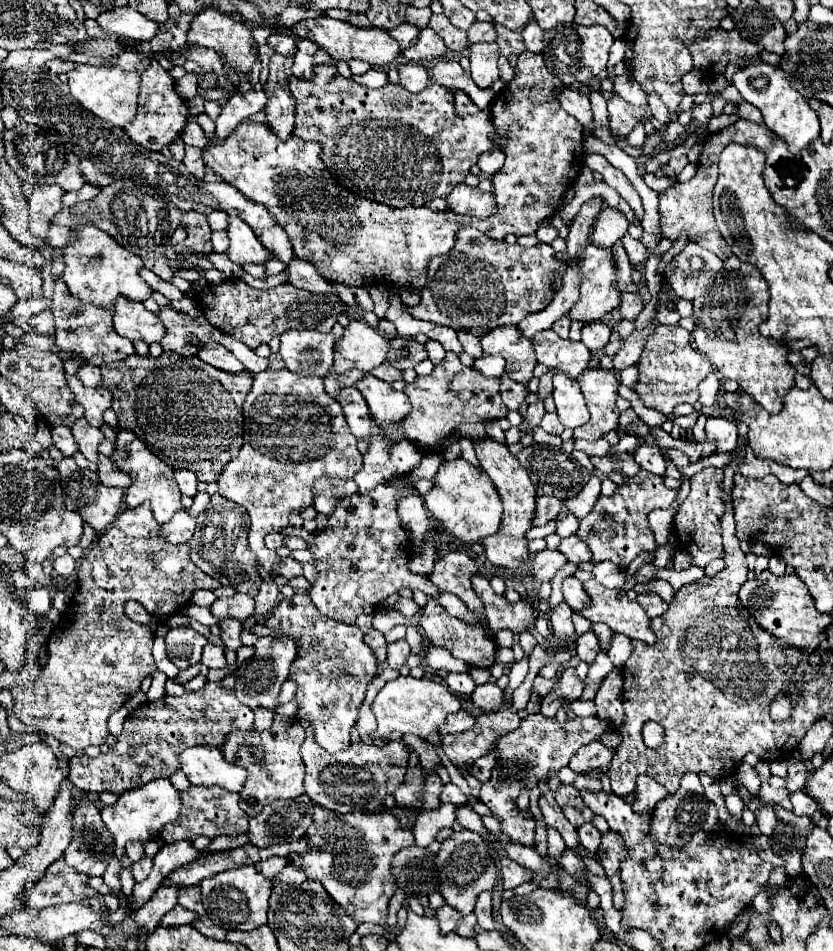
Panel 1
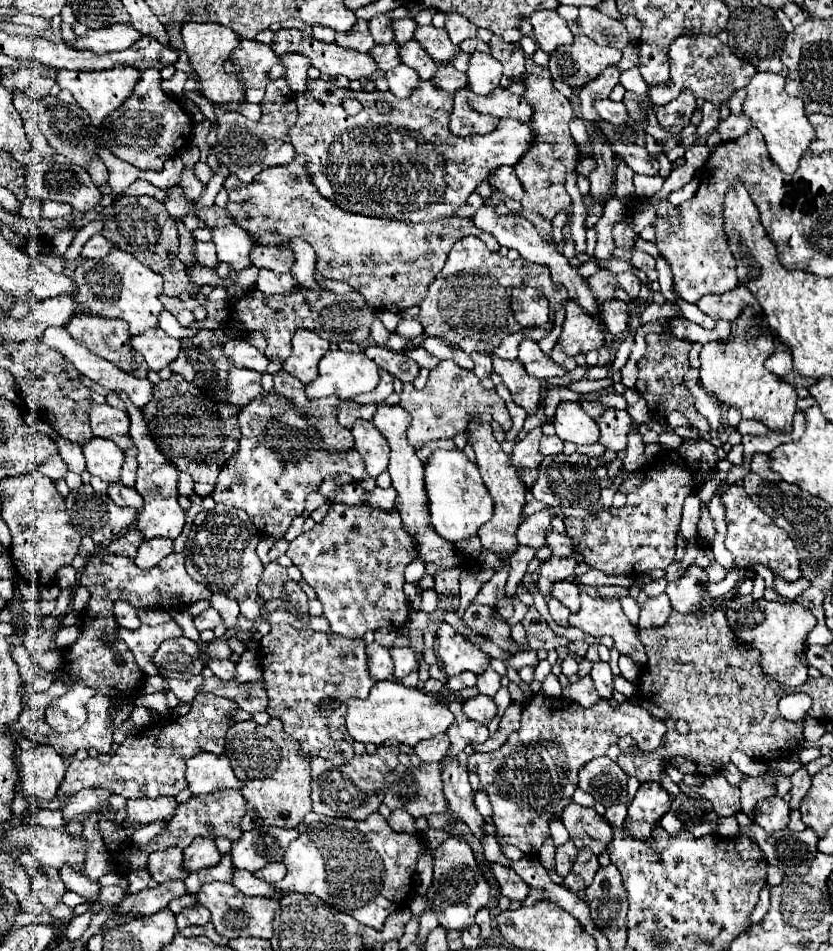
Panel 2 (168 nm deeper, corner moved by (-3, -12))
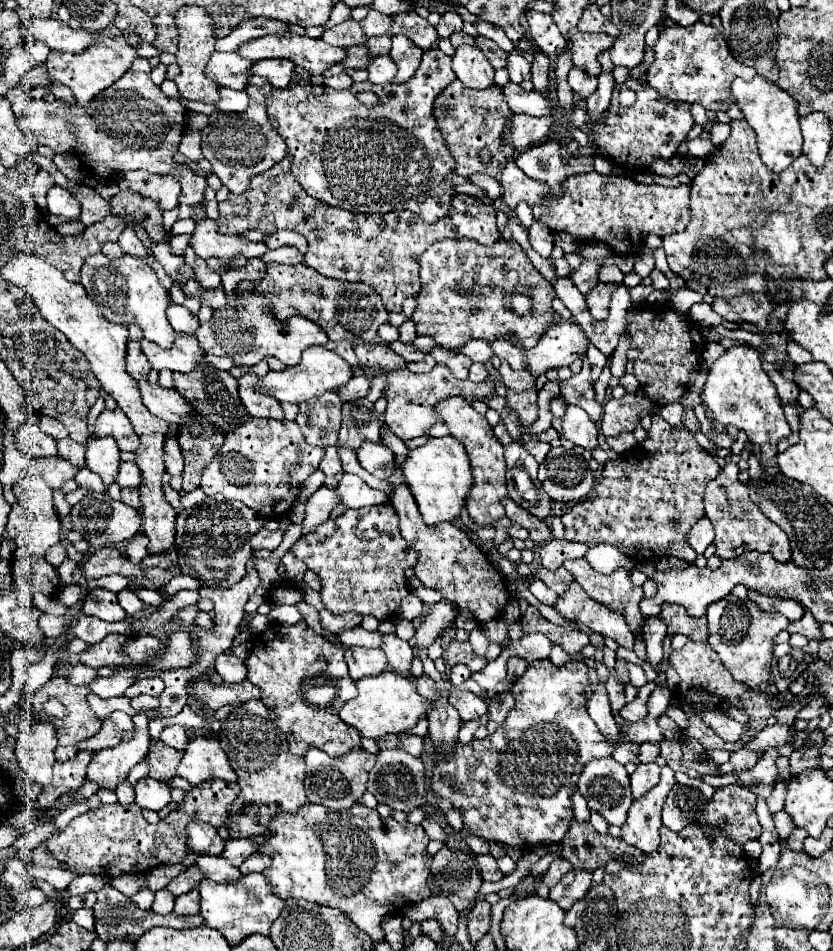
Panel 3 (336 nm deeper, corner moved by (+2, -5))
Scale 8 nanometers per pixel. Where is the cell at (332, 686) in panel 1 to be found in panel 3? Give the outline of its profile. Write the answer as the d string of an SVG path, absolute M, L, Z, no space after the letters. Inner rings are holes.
M298 621L296 625L282 625L282 623L270 623L268 629L254 637L252 641L250 657L246 659L248 667L248 679L262 689L262 703L270 711L270 719L286 733L286 739L290 743L290 753L304 755L308 747L318 747L330 757L346 755L350 749L360 747L360 733L338 719L340 707L356 695L356 683L348 675L348 665L344 663L344 645L336 645L324 635L316 633L312 627L308 627L306 621Z

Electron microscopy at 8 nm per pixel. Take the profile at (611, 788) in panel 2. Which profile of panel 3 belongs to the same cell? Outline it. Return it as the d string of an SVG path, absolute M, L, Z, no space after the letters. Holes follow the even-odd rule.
M612 757L594 759L584 765L578 791L586 797L588 807L606 817L610 825L622 825L632 805L630 779L624 765Z

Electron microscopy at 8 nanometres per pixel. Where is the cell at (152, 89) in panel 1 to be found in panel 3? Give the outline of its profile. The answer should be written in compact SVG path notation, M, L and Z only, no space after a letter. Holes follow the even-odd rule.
M134 59L132 67L112 87L100 91L88 107L66 107L62 101L48 103L46 99L32 99L28 111L18 117L24 133L34 135L40 145L48 145L54 153L76 153L82 163L102 179L120 171L144 169L156 175L176 175L182 181L180 203L200 203L204 199L204 177L190 175L186 165L174 165L172 155L178 151L180 137L186 129L186 109L172 97L166 97L150 79L148 59ZM68 125L74 125L70 131Z

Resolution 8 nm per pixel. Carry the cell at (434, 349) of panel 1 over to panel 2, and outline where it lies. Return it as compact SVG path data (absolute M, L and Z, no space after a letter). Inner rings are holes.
M417 346L417 348L413 348L413 350L407 350L405 352L409 358L413 358L421 368L427 368L427 370L433 370L437 364L439 364L439 360L437 358L433 358L433 354L429 354L425 348L421 348L421 346Z

